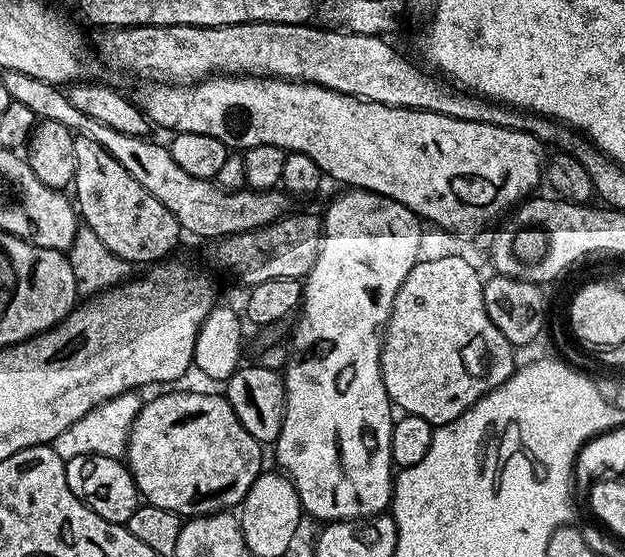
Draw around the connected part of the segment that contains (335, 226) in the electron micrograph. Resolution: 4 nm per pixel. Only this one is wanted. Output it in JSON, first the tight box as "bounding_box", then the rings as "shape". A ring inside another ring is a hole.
{"bounding_box":[273,189,423,523],"shape":[[[348,189],[327,210],[327,215],[322,215],[323,239],[319,245],[319,255],[308,272],[303,282],[303,301],[301,313],[298,315],[299,323],[291,334],[287,365],[282,371],[283,387],[287,393],[287,403],[283,413],[283,423],[279,438],[273,443],[275,458],[279,461],[278,469],[291,479],[299,497],[299,504],[308,515],[323,518],[324,523],[345,522],[348,518],[369,518],[382,514],[391,505],[391,491],[393,489],[393,463],[391,460],[391,428],[393,425],[393,403],[387,394],[387,389],[381,376],[381,360],[379,351],[381,339],[389,316],[391,305],[409,272],[420,261],[419,245],[423,242],[423,234],[419,231],[421,220],[405,204],[392,198],[382,198],[380,194],[372,194],[370,190]]]}

